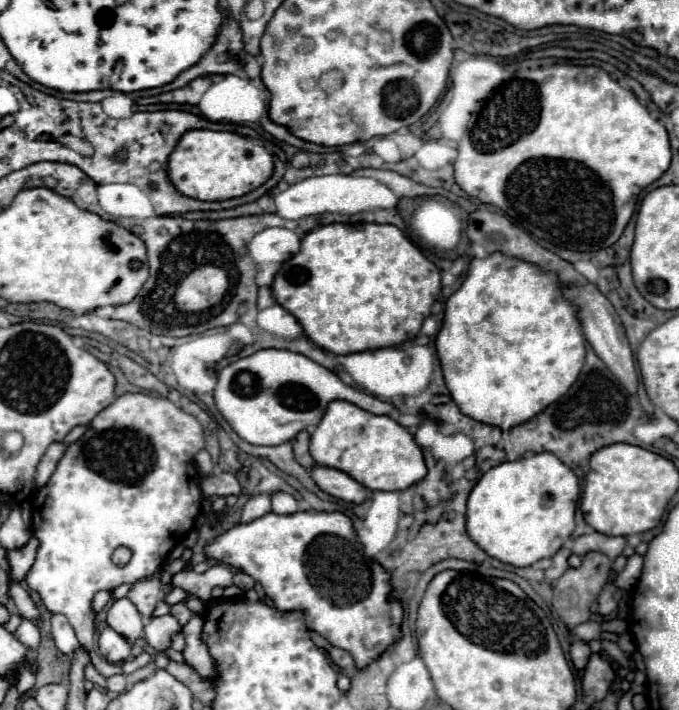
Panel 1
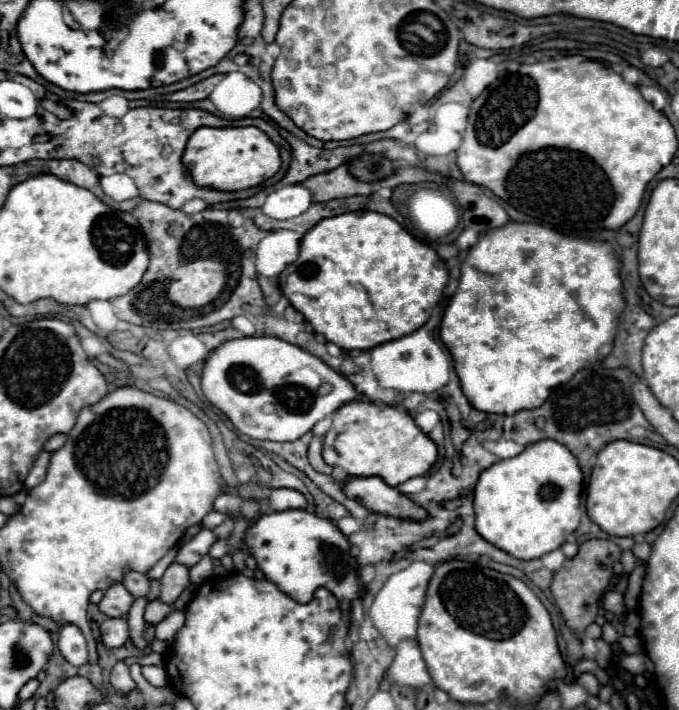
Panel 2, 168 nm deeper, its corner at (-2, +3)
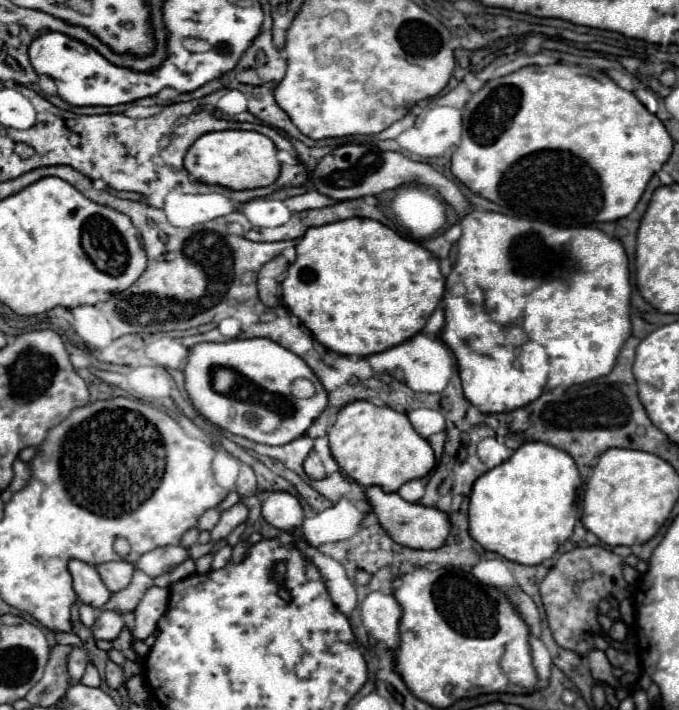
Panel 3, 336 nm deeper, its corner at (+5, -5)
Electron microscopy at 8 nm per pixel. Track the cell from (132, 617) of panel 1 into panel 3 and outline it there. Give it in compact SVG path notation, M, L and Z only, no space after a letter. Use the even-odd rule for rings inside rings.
M71 561L69 571L73 575L73 589L77 591L79 599L95 609L103 609L113 593L105 587L99 573L83 561Z

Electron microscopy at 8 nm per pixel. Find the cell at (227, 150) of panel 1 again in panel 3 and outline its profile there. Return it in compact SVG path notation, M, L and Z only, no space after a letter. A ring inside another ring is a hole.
M215 131L201 135L185 155L185 169L201 183L221 185L233 191L271 185L279 175L277 147L255 131Z

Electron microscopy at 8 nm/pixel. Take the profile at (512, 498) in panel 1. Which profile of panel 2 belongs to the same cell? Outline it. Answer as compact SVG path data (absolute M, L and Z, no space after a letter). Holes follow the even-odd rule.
M544 439L528 445L520 455L504 459L488 467L476 483L476 531L496 545L498 549L510 553L518 559L538 559L554 549L558 549L580 523L580 491L582 491L582 469L578 459L554 439Z

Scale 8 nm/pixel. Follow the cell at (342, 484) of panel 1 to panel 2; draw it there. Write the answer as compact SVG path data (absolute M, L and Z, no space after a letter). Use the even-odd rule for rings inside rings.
M350 477L344 485L344 493L350 499L360 501L372 513L416 523L428 519L428 513L420 505L412 503L412 499L398 489L386 485L380 477Z

